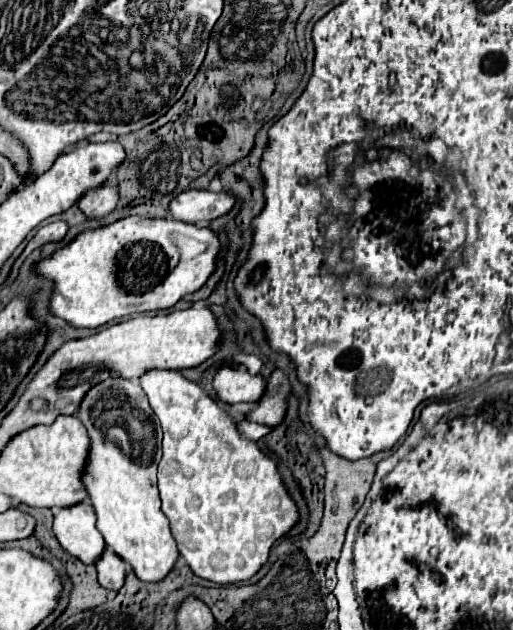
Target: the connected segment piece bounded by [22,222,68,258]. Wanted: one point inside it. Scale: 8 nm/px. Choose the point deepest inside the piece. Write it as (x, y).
(55, 232)

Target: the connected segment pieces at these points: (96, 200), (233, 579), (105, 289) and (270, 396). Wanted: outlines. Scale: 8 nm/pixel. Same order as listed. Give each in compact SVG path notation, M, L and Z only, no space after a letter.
M106 184L106 186L98 188L98 190L88 192L84 198L80 198L78 208L80 208L80 212L84 212L86 218L92 220L92 218L104 218L104 216L108 216L114 210L116 202L118 202L116 188Z
M150 370L146 372L142 378L140 378L140 386L144 388L144 392L148 394L148 400L150 400L150 408L152 412L156 414L156 418L160 420L160 426L162 426L162 432L164 432L164 440L162 440L162 460L158 464L158 490L160 490L160 498L162 498L162 512L166 514L166 518L170 520L170 530L172 530L172 536L178 544L178 550L180 554L184 556L186 564L192 568L192 572L198 576L198 578L204 578L204 580L210 580L214 584L236 584L236 582L244 582L244 580L250 580L266 562L268 562L268 556L270 556L270 550L274 546L274 542L282 536L286 536L300 520L300 512L298 512L298 506L296 502L290 498L284 482L282 482L282 476L278 472L278 466L276 462L258 448L258 444L254 440L248 440L248 438L242 438L242 434L238 434L236 430L236 422L228 416L228 412L224 408L220 408L216 404L216 400L212 400L208 394L204 394L204 390L196 384L196 382L190 382L186 380L180 372L174 372L174 370Z
M130 216L130 218L124 218L124 220L118 220L110 226L104 226L104 228L98 228L98 230L88 230L88 232L82 232L76 240L72 240L66 248L58 250L52 258L46 258L44 262L40 262L36 266L38 274L48 278L48 280L54 280L56 284L56 290L52 294L52 300L50 300L50 310L52 314L60 316L62 320L70 322L72 326L80 326L80 328L98 328L98 326L104 326L112 320L122 320L122 318L128 318L132 314L142 314L142 312L158 312L158 310L166 310L166 308L172 308L181 298L187 294L192 294L197 290L200 290L206 281L216 270L216 262L218 262L218 254L222 250L222 242L218 238L218 234L212 230L212 228L200 228L196 224L186 224L186 222L178 222L178 220L154 220L154 218L138 218L138 216Z
M274 370L268 380L268 390L264 392L264 398L248 414L248 420L266 424L266 426L282 424L286 410L288 410L290 392L292 392L292 386L290 386L290 380L286 378L286 374L282 370Z

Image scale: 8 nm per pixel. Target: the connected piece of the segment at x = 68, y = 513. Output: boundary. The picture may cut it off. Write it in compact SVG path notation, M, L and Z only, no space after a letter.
M90 502L62 508L54 516L54 534L62 548L82 564L96 564L106 542L96 528L96 514Z

